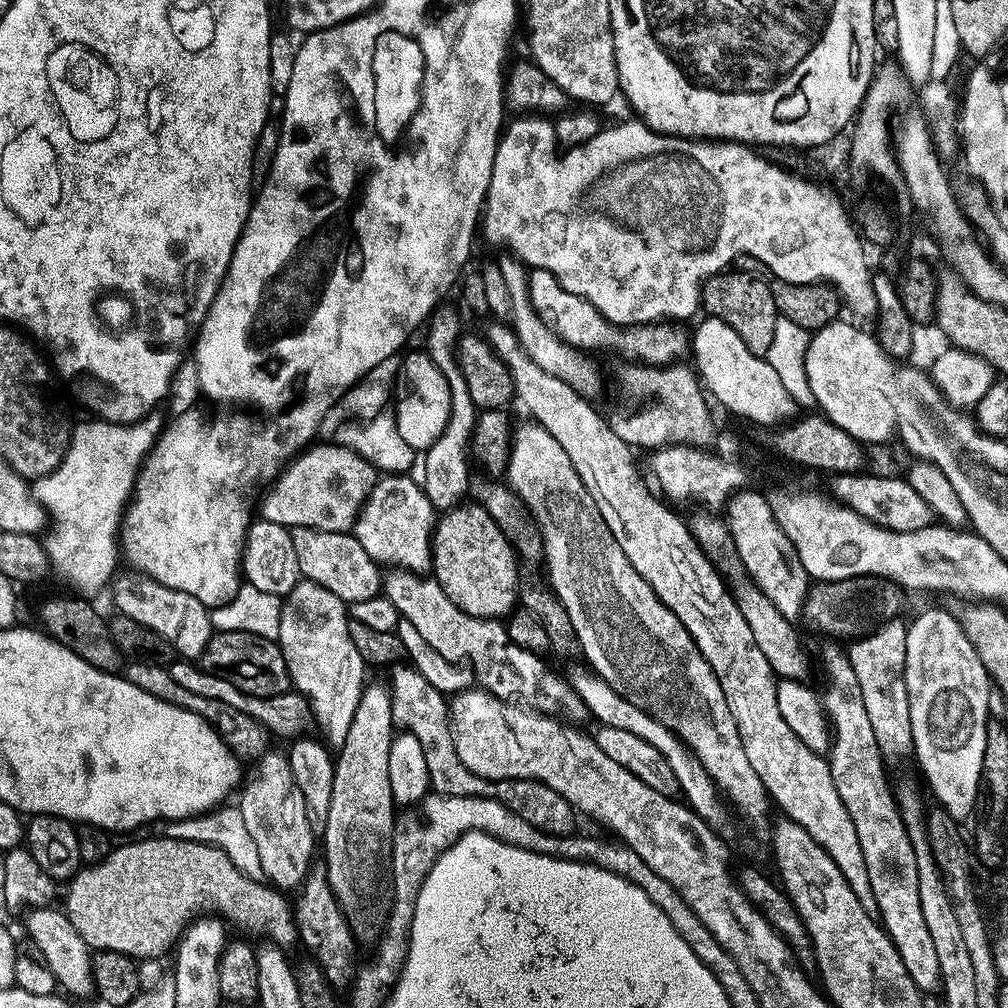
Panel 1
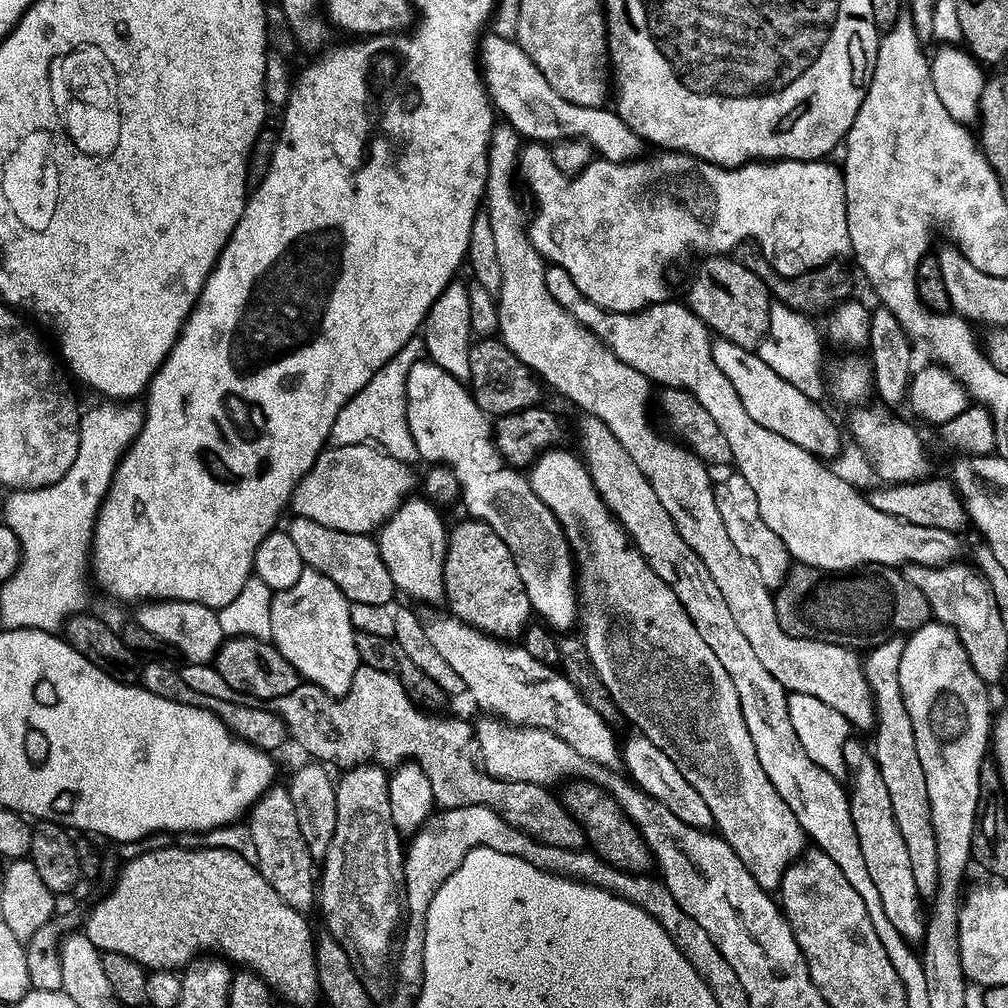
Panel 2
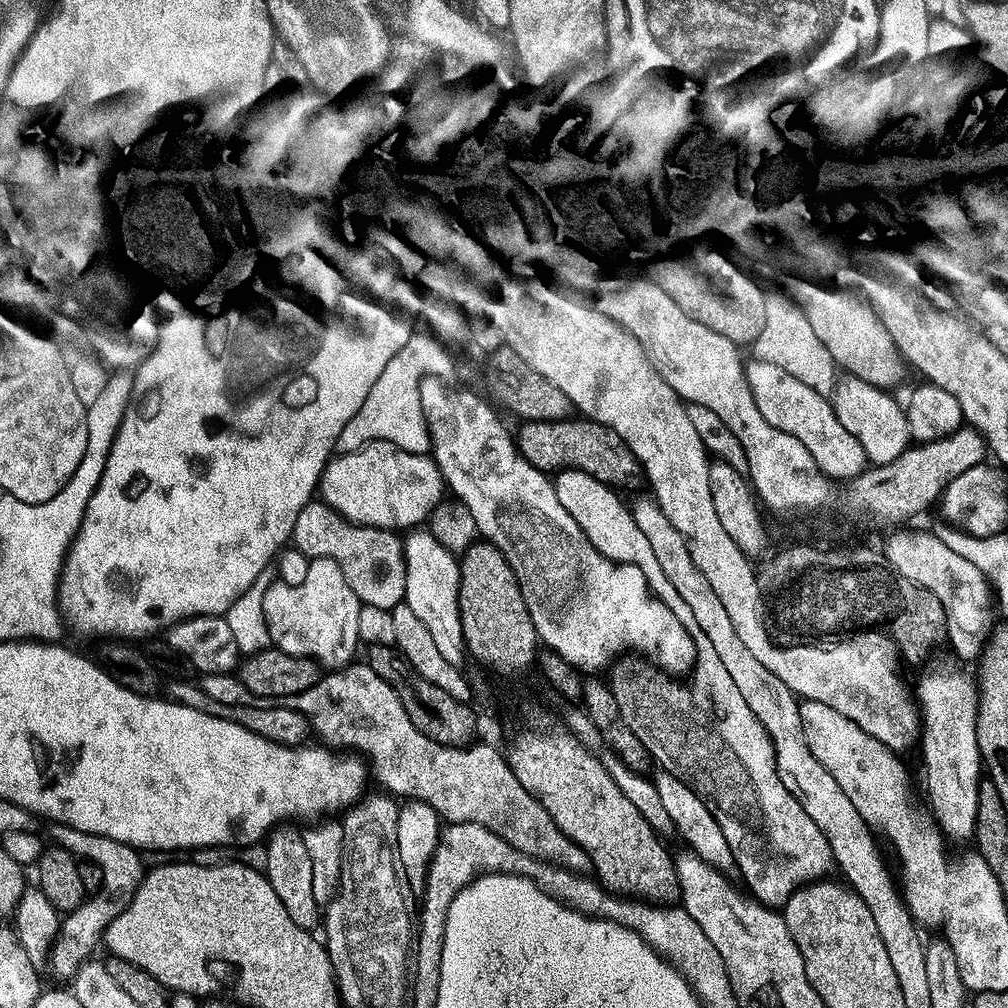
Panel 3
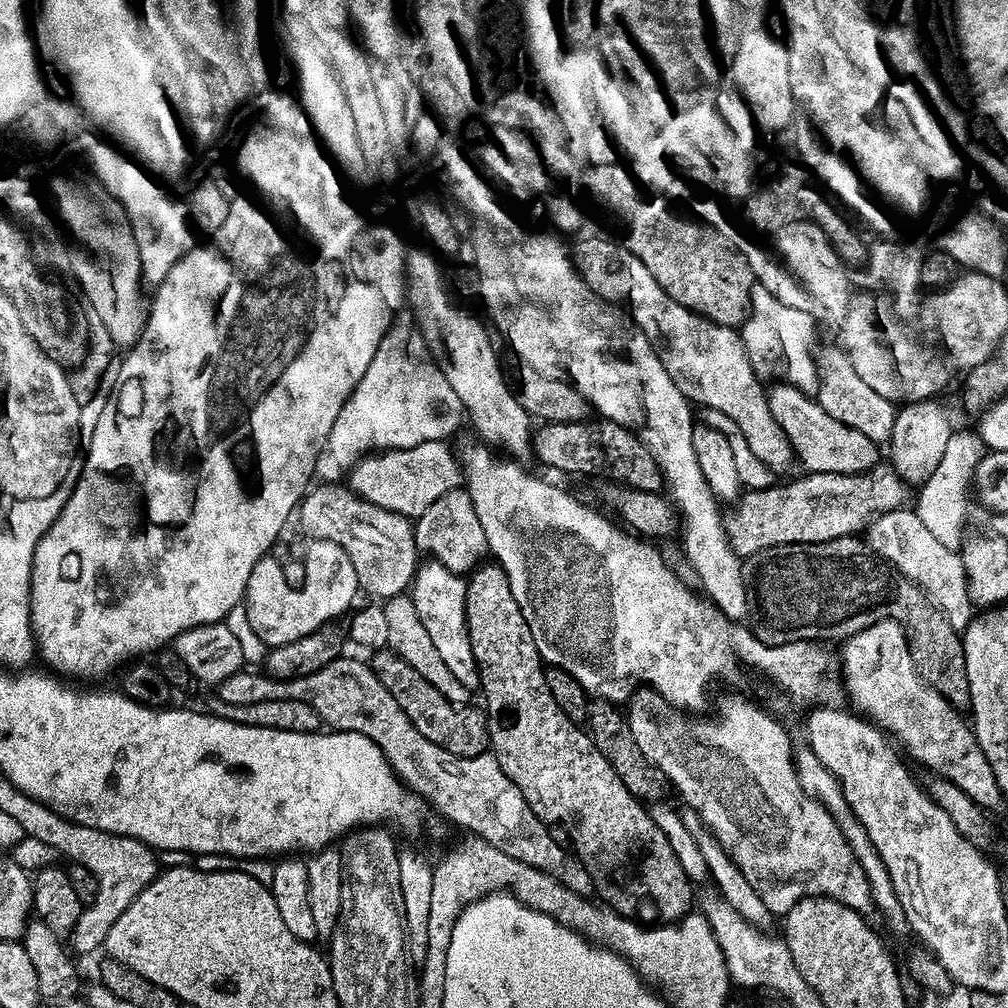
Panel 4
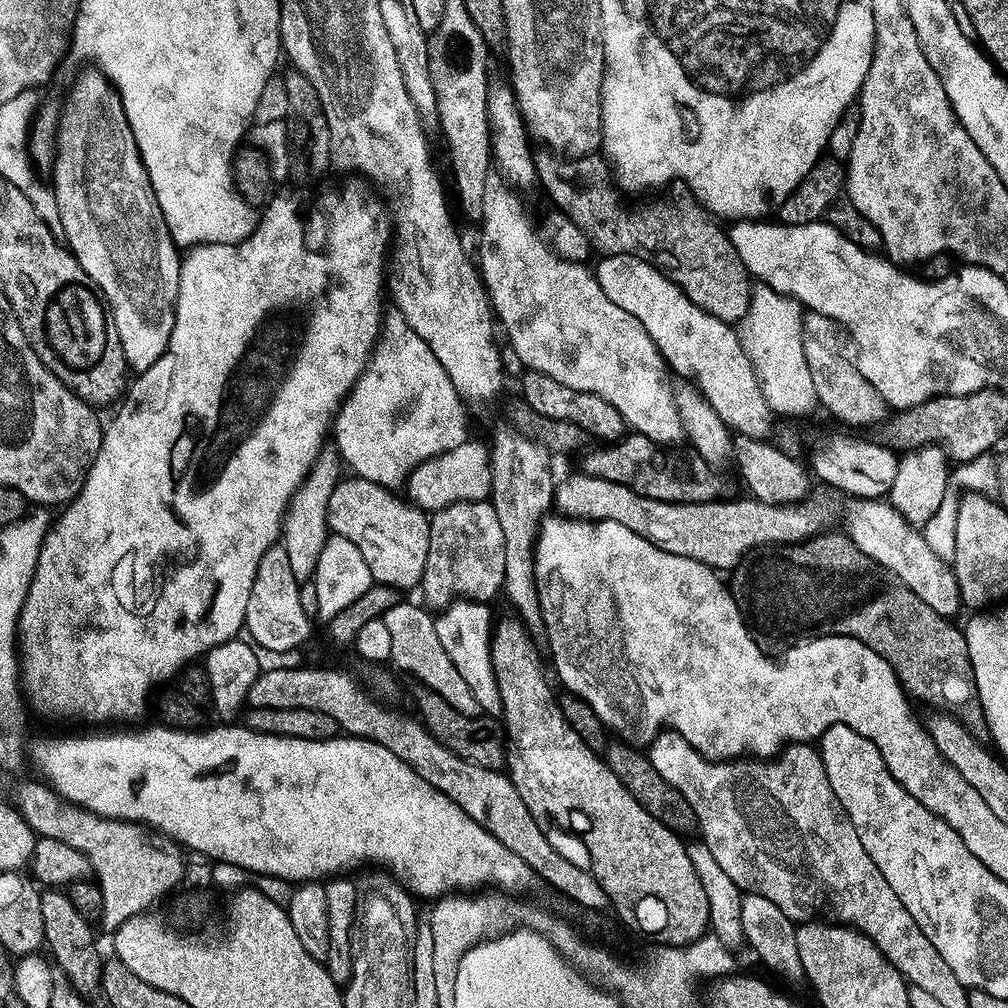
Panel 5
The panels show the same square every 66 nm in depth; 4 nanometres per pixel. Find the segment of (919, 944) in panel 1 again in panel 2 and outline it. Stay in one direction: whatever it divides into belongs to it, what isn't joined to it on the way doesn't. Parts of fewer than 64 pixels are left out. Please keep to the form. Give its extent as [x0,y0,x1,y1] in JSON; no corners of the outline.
[844,738,926,942]

